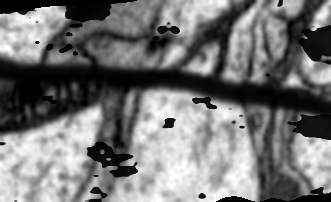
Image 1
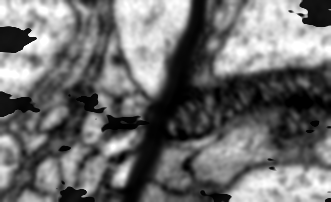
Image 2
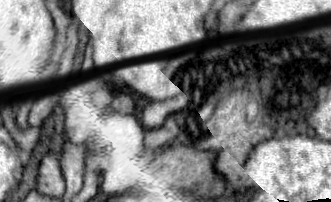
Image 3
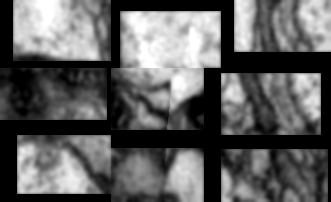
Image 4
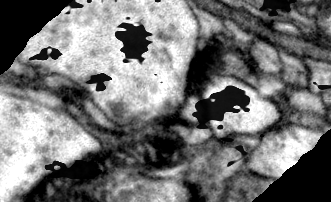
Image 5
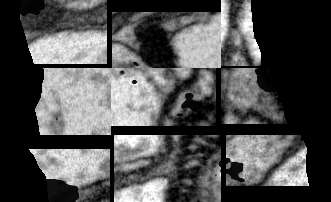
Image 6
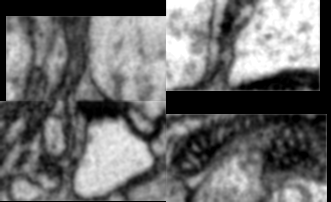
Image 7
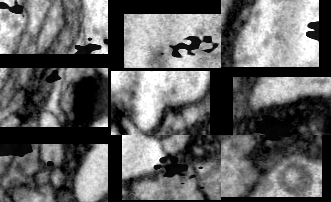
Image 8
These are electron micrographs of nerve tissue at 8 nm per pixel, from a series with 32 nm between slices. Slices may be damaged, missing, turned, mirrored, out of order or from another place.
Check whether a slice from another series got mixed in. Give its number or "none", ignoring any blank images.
none

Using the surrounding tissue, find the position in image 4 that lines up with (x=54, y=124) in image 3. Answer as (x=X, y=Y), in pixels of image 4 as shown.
(x=277, y=157)

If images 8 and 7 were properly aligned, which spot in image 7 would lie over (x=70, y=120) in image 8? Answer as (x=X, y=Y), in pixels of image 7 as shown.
(x=71, y=124)

